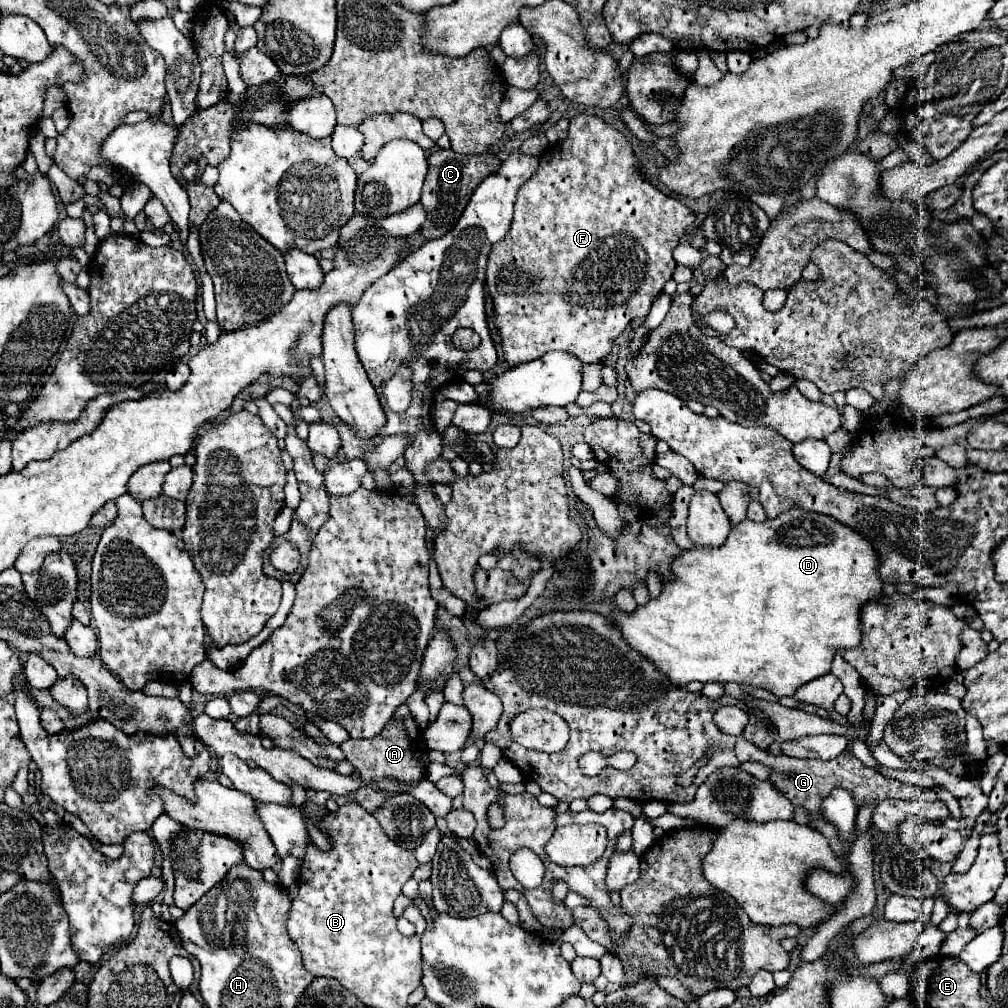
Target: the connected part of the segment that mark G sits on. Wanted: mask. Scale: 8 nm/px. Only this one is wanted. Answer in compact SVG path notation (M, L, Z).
M737 736L737 746L735 746L735 754L739 762L763 762L771 768L769 780L773 782L773 786L783 792L795 806L803 806L809 810L809 814L815 818L819 816L819 806L821 806L821 798L825 798L833 788L843 786L847 790L853 792L855 796L855 804L863 806L871 800L885 800L885 798L901 798L901 800L915 800L919 798L919 794L923 792L917 786L911 784L903 784L899 780L891 780L885 778L883 774L879 774L875 768L865 766L861 760L857 760L849 750L845 754L841 754L835 760L823 762L823 760L797 760L797 758L789 758L789 756L773 756L771 752L759 750L757 746L753 746L751 742L747 742L743 736Z

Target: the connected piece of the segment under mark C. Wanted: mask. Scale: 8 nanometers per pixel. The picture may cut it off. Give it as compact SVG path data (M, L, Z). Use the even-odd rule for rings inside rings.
M437 150L429 154L429 172L423 186L421 204L427 210L427 220L423 224L423 242L445 236L455 222L461 218L473 190L493 172L499 170L499 158L495 154L459 154L453 150Z

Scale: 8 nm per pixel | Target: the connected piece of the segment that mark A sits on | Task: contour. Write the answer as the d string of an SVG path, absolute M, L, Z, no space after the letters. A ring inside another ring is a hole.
M403 704L399 706L399 710L395 710L391 722L387 722L381 734L377 734L371 740L349 738L347 742L339 744L339 748L345 752L345 760L351 762L351 766L359 772L359 778L363 778L363 782L379 782L379 778L391 778L393 782L411 784L427 778L427 766L421 762L421 756L425 752L421 750L421 744L417 746L415 738L423 738L421 730L417 728L417 722L409 712L409 706Z

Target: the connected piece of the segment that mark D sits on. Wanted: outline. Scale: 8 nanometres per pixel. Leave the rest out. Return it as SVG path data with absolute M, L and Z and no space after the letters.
M791 508L783 514L779 514L775 520L765 520L765 522L751 522L743 520L741 524L733 526L729 532L729 538L723 546L719 548L693 548L693 550L683 550L679 556L671 560L671 576L673 580L661 584L661 594L657 598L649 598L647 604L637 606L633 612L623 612L621 608L615 608L611 612L611 622L619 632L623 634L625 642L643 654L647 660L659 668L671 684L677 686L687 686L689 682L697 680L701 684L705 682L737 682L737 684L749 684L755 688L769 690L777 698L781 696L793 696L799 686L805 682L811 682L813 678L819 678L823 674L829 674L833 654L839 648L853 648L861 642L861 626L859 626L859 610L867 600L873 600L881 594L883 582L877 576L877 556L871 544L865 538L859 538L857 532L851 528L839 524L837 520L817 514L817 512L805 512L801 508Z

